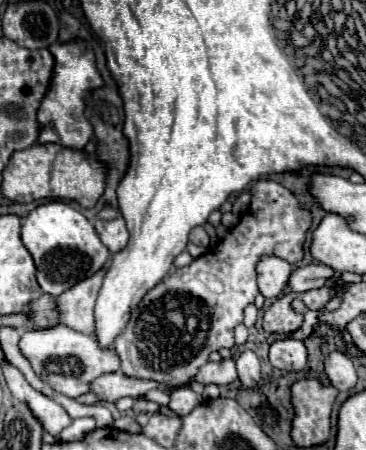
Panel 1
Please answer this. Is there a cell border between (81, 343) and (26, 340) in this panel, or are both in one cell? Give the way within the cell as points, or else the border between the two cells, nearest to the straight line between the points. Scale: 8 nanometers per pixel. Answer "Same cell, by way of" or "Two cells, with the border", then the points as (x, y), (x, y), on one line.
Same cell, by way of (79, 340)

